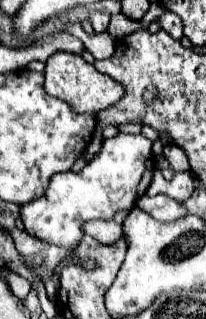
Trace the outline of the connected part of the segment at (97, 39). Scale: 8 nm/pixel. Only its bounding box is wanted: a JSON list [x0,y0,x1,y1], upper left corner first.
[64,22,114,60]

